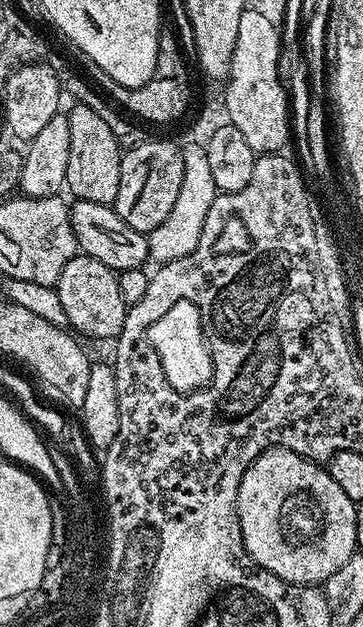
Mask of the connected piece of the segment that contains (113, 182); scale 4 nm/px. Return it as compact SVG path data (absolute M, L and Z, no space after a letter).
M74 103L72 107L73 109L68 109L67 112L67 127L71 130L71 150L67 157L65 188L70 197L112 206L119 194L119 174L123 155L121 144L115 138L115 134L111 134L107 122L103 122L103 118L99 118L99 114L95 114L95 110L91 110L91 106Z

